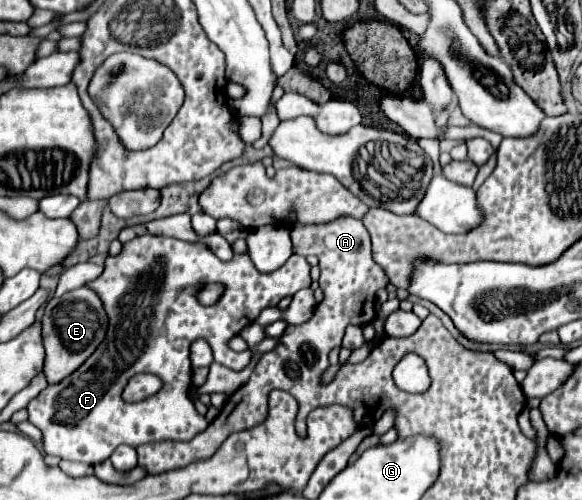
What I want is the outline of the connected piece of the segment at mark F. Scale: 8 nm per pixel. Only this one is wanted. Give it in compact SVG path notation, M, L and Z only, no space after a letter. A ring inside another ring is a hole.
M141 235L127 241L119 255L115 257L109 255L105 259L103 273L95 281L87 283L89 289L93 289L103 301L103 307L109 317L107 335L103 343L73 375L63 379L63 383L45 387L27 405L29 421L43 433L45 455L53 455L67 461L79 461L87 465L97 465L109 459L111 453L123 443L137 447L143 443L167 441L167 439L189 441L195 435L199 435L209 425L209 421L195 411L193 401L189 399L189 387L191 387L189 347L191 343L195 339L205 339L211 345L211 349L213 347L214 362L235 371L243 371L251 361L251 350L237 353L229 349L227 345L229 339L239 335L247 325L251 325L265 307L273 307L283 297L295 295L299 289L309 287L311 285L309 269L311 265L301 255L291 255L289 261L273 273L259 273L253 267L253 261L249 259L247 253L233 255L231 261L221 261L217 259L217 255L211 253L209 247L201 243L187 243L173 237ZM207 283L221 283L225 287L221 299L211 307L203 307L195 297L195 293ZM137 373L157 375L163 387L155 395L139 403L125 403L121 399L121 391L127 385L127 381Z

